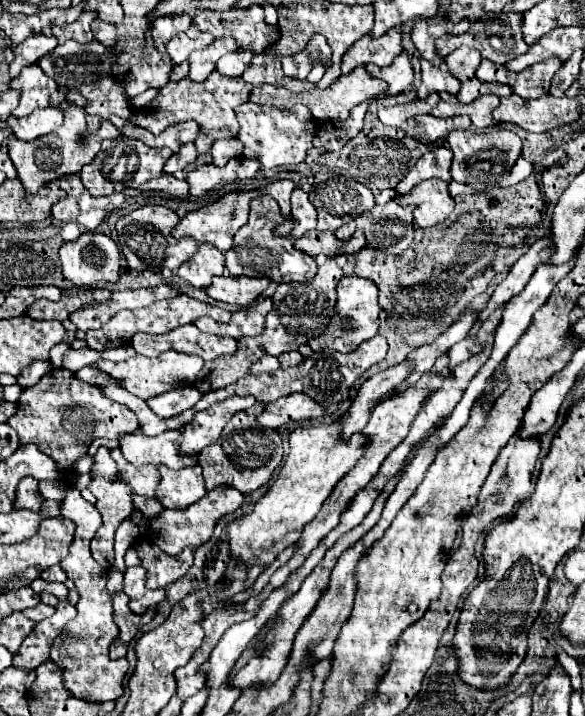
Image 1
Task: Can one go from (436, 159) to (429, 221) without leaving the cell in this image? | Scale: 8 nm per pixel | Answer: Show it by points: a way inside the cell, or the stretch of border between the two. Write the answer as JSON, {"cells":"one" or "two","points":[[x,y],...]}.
{"cells":"two","points":[[398,194],[406,195],[416,185],[428,179],[440,178],[449,183]]}

